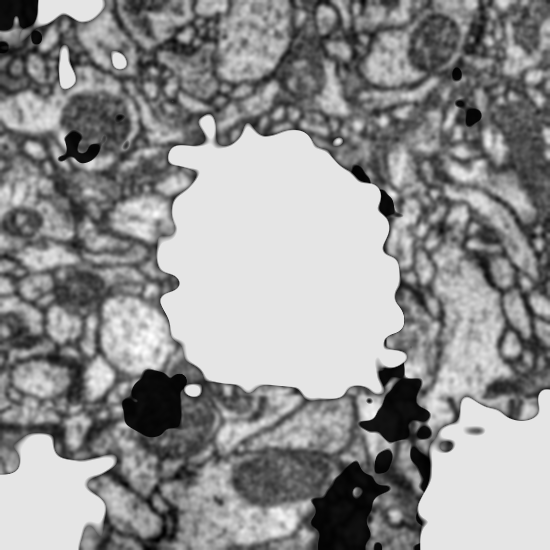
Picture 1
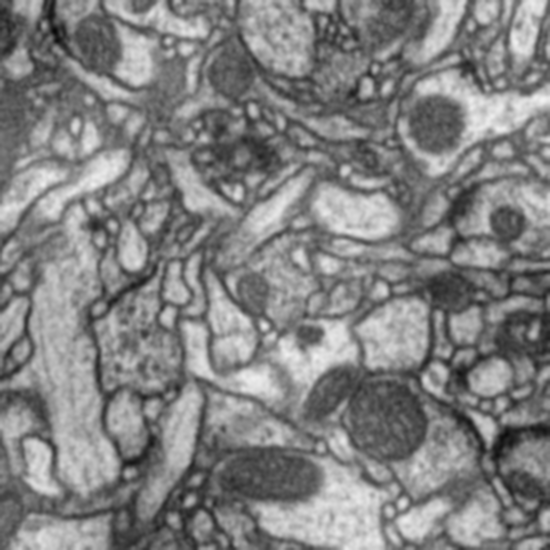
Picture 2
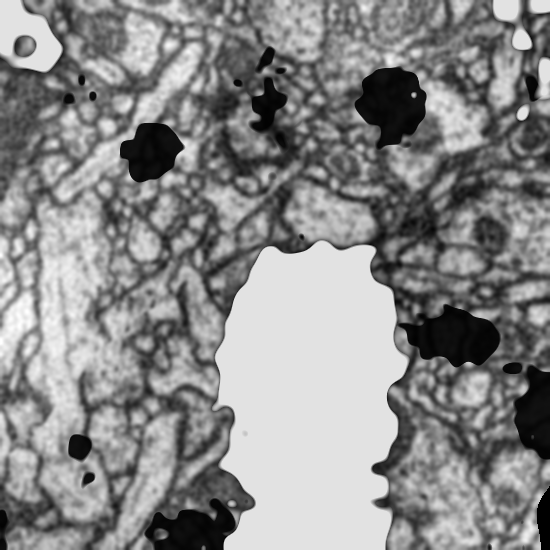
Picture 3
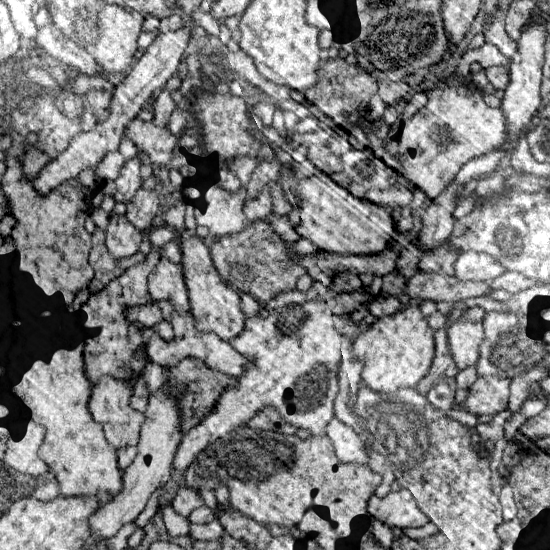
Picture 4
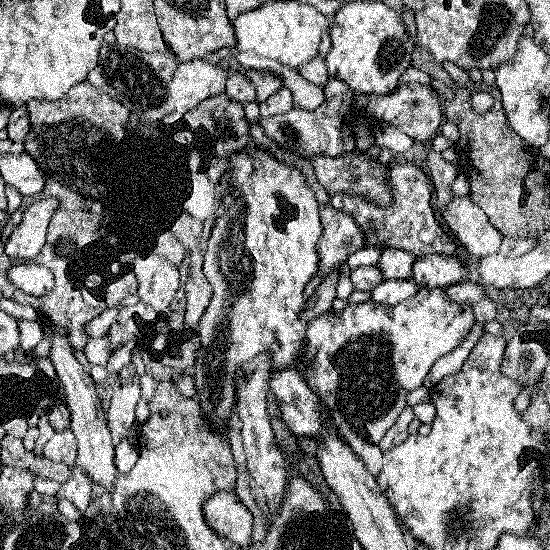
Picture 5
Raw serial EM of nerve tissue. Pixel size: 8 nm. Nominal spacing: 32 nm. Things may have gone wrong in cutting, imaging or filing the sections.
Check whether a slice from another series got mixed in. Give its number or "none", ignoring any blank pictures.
5

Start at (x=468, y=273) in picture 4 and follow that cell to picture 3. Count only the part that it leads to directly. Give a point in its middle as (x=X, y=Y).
(x=464, y=262)

